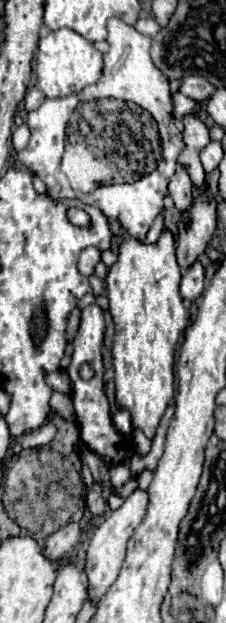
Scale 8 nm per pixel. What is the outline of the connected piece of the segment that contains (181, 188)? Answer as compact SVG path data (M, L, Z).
M183 166L177 168L171 184L169 184L169 194L175 202L175 208L185 212L189 206L191 206L191 200L193 200L193 184L189 180L189 174L185 172Z

